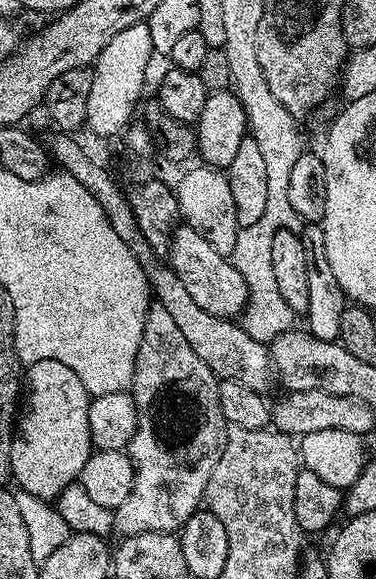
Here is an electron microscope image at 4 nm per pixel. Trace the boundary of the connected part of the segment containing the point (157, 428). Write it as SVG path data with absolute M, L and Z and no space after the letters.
M156 302L147 310L145 330L141 334L141 346L135 359L135 377L131 380L129 391L137 410L137 426L129 445L135 481L129 498L125 498L125 502L114 509L114 531L120 537L142 532L175 534L194 512L200 511L204 503L213 466L217 466L227 441L229 425L221 414L219 380L209 366L197 358L189 343L185 342L172 315Z

